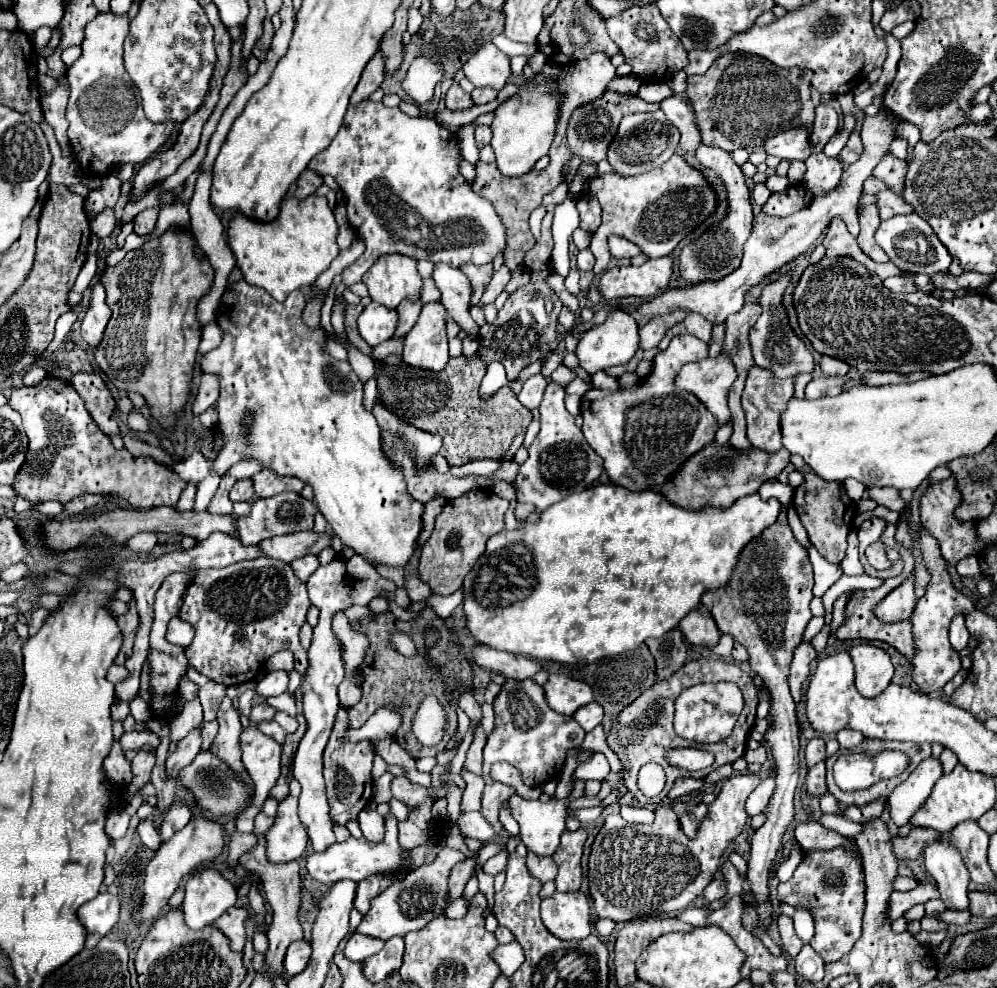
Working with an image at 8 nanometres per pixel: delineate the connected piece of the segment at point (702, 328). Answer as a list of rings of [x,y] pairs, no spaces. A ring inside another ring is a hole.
[[[691,314],[691,316],[687,316],[687,320],[683,324],[675,326],[673,330],[669,330],[665,334],[665,338],[659,342],[659,350],[665,350],[669,346],[669,342],[671,342],[671,338],[681,336],[681,334],[691,334],[691,336],[703,340],[705,344],[709,344],[711,342],[711,330],[713,330],[713,326],[709,324],[707,318],[703,318],[699,314]]]

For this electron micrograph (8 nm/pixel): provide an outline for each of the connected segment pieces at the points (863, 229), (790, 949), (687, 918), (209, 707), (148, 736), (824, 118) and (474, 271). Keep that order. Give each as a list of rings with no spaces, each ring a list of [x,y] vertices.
[[[874,205],[862,208],[858,206],[857,214],[860,226],[857,241],[861,250],[863,250],[871,260],[875,260],[875,262],[889,262],[887,254],[885,254],[877,244],[873,244],[873,234],[875,234],[875,230],[877,230],[877,224],[880,224],[881,221],[877,207]]]
[[[779,916],[777,918],[777,926],[779,926],[779,934],[781,934],[781,942],[783,942],[783,948],[787,952],[789,958],[795,958],[801,948],[803,948],[803,940],[795,934],[795,928],[793,928],[793,920],[791,916]]]
[[[687,908],[679,914],[679,920],[694,927],[703,927],[709,914],[711,914],[711,911],[707,909]]]
[[[188,667],[187,678],[193,680],[199,686],[199,700],[203,706],[203,714],[205,714],[205,722],[215,720],[215,712],[219,710],[219,704],[225,698],[225,684],[219,684],[207,676],[203,676],[201,672],[197,672],[195,668]]]
[[[125,732],[121,736],[121,746],[123,746],[125,752],[127,750],[137,750],[137,748],[141,748],[147,742],[151,742],[151,744],[157,746],[159,738],[155,734],[151,734],[151,732]]]
[[[817,106],[817,122],[811,132],[811,150],[821,152],[827,140],[837,132],[837,112],[831,106]]]
[[[463,264],[461,270],[469,276],[473,294],[471,294],[471,304],[477,304],[481,294],[485,292],[487,284],[491,282],[493,276],[493,264],[483,264],[483,266],[475,266],[475,264]]]

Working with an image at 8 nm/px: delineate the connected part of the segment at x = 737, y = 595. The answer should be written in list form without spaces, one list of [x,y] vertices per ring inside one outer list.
[[[781,510],[775,524],[751,540],[739,556],[731,582],[715,592],[703,594],[703,606],[713,614],[721,632],[731,634],[735,642],[743,644],[749,652],[749,666],[763,678],[763,686],[771,696],[769,726],[765,742],[775,758],[777,788],[767,804],[767,822],[751,836],[751,858],[747,882],[757,900],[757,914],[765,928],[773,922],[773,906],[769,902],[769,870],[781,846],[783,832],[793,820],[793,794],[799,778],[799,736],[795,704],[789,694],[789,666],[793,650],[801,642],[801,634],[811,620],[809,602],[813,598],[813,568],[807,550],[801,548],[787,524],[787,512]]]

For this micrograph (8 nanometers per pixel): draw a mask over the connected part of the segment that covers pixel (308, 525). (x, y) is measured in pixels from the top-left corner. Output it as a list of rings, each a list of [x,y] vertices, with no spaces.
[[[281,492],[271,498],[259,498],[251,502],[251,512],[247,516],[235,518],[235,536],[243,540],[243,544],[257,544],[265,538],[277,536],[277,534],[291,534],[291,532],[303,532],[313,528],[313,518],[319,510],[315,504],[301,494],[295,492]]]

